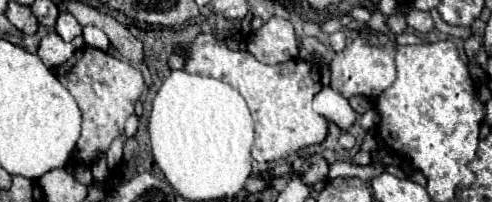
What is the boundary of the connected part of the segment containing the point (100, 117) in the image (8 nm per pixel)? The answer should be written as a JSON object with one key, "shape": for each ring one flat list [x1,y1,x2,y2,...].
{"shape":[[90,46,76,50,66,64,54,70,54,74,70,90,82,110,82,136,76,144,74,160,92,164,98,152,106,152,110,142,124,134,124,122,134,114,134,104,144,90,144,78,130,62]]}

